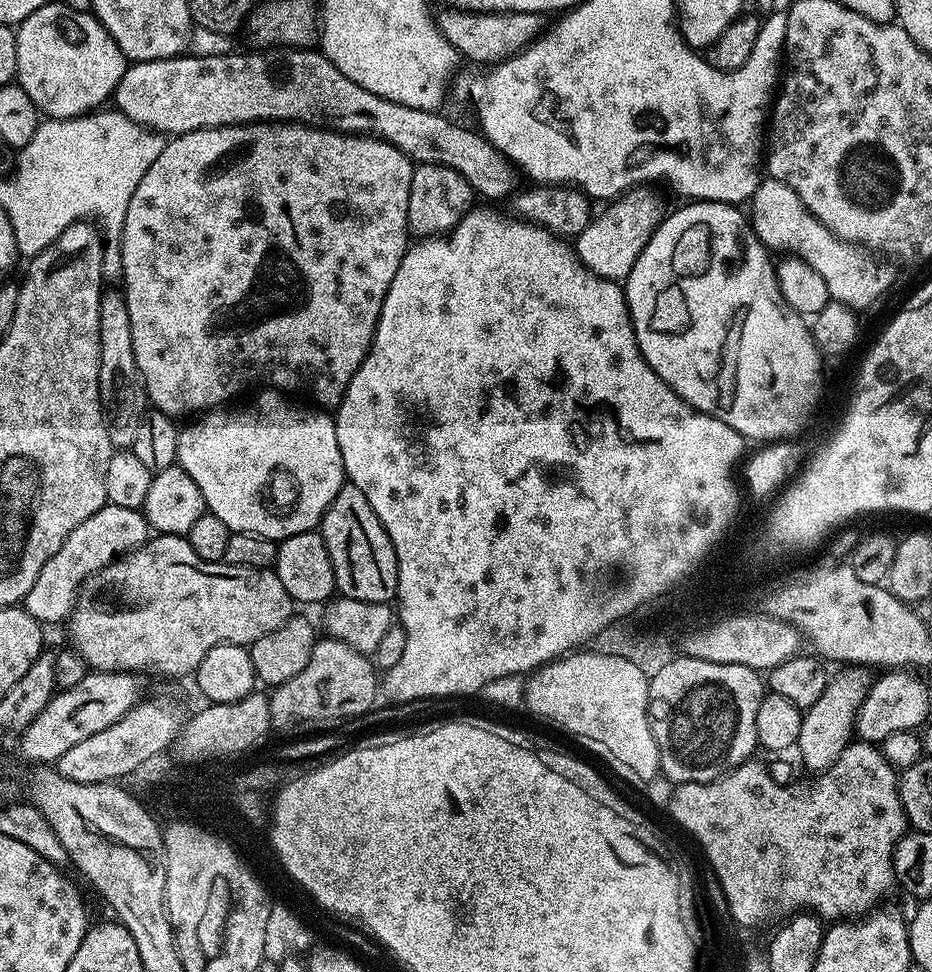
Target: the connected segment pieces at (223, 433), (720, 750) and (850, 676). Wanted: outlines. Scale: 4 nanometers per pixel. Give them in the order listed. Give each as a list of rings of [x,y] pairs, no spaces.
[[[264,390],[261,392],[264,393],[249,408],[242,409],[237,416],[216,416],[220,414],[212,414],[207,418],[197,419],[200,421],[197,424],[190,425],[189,428],[186,428],[186,426],[181,427],[176,459],[179,468],[186,470],[186,474],[190,474],[190,478],[194,478],[198,490],[202,490],[205,509],[213,512],[218,518],[222,518],[222,522],[226,522],[226,526],[230,531],[262,534],[262,538],[270,538],[279,542],[290,538],[294,534],[319,529],[320,521],[324,519],[326,510],[330,506],[330,502],[334,502],[340,487],[346,483],[346,477],[344,475],[344,463],[342,462],[342,450],[338,450],[335,419],[327,411],[317,410],[315,407],[312,407],[313,409],[299,408],[296,404],[288,404],[287,398],[284,397],[287,395],[281,394],[279,391]]]
[[[680,654],[664,666],[658,674],[649,679],[648,716],[652,720],[652,738],[654,746],[660,755],[660,772],[666,779],[672,780],[673,785],[678,784],[711,784],[713,780],[719,780],[721,776],[728,775],[733,768],[745,763],[752,751],[757,751],[756,727],[754,721],[758,718],[758,706],[766,694],[766,684],[761,673],[754,668],[746,666],[730,666],[722,662],[702,662],[702,658],[690,658]]]
[[[844,666],[840,673],[833,675],[829,679],[826,690],[822,690],[822,698],[814,702],[804,712],[802,718],[802,730],[798,734],[796,748],[800,756],[804,759],[804,764],[812,770],[823,770],[840,757],[842,750],[846,750],[848,745],[854,740],[854,725],[856,715],[860,713],[862,702],[868,694],[868,689],[872,687],[874,679],[873,673],[864,666]]]

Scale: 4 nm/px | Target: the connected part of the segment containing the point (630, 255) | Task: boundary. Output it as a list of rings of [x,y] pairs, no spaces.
[[[652,186],[629,188],[627,192],[616,197],[607,205],[604,213],[593,215],[592,221],[575,237],[574,247],[580,260],[592,272],[617,282],[627,281],[634,262],[642,254],[646,242],[656,233],[666,215],[664,200]]]

